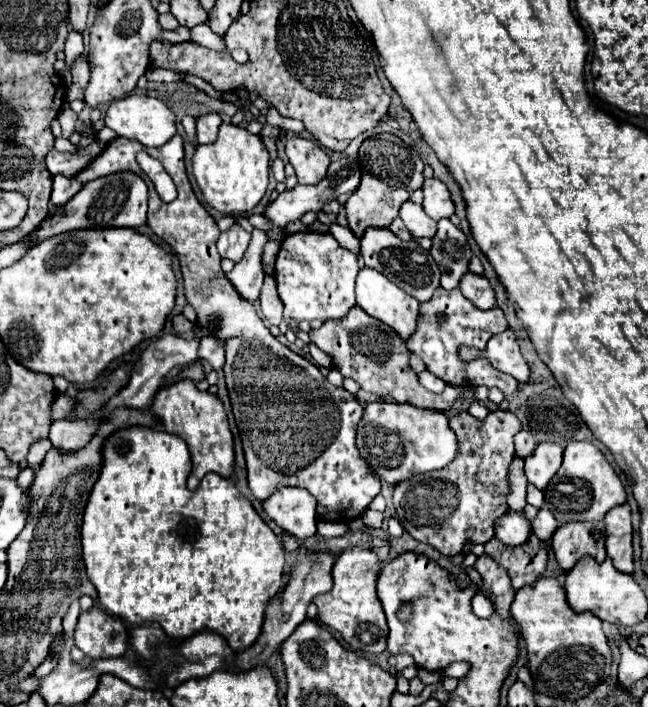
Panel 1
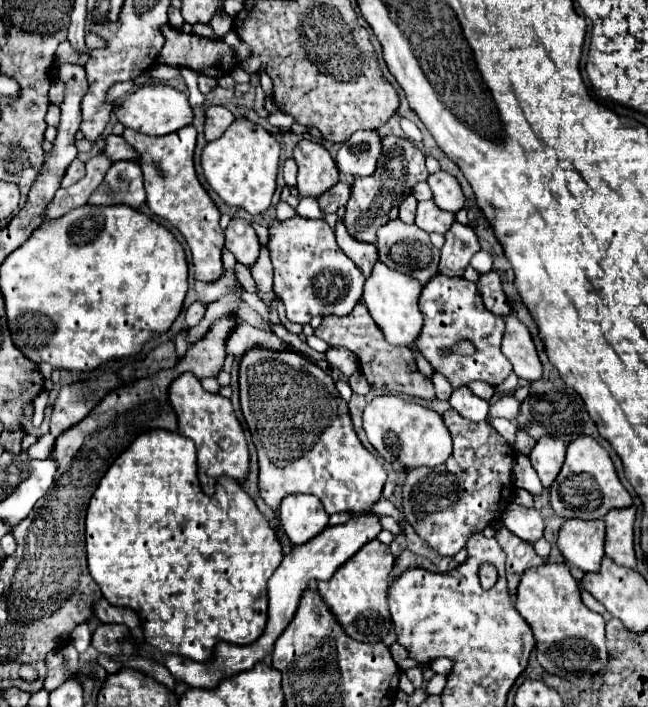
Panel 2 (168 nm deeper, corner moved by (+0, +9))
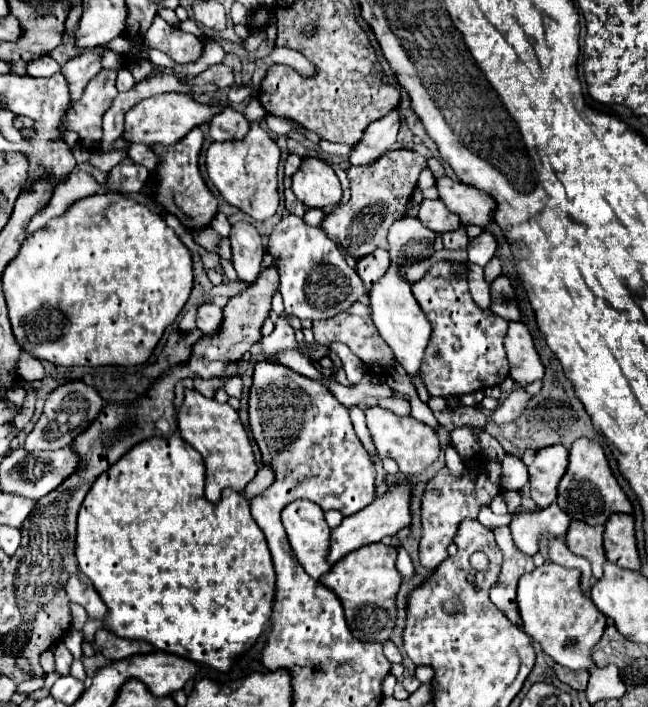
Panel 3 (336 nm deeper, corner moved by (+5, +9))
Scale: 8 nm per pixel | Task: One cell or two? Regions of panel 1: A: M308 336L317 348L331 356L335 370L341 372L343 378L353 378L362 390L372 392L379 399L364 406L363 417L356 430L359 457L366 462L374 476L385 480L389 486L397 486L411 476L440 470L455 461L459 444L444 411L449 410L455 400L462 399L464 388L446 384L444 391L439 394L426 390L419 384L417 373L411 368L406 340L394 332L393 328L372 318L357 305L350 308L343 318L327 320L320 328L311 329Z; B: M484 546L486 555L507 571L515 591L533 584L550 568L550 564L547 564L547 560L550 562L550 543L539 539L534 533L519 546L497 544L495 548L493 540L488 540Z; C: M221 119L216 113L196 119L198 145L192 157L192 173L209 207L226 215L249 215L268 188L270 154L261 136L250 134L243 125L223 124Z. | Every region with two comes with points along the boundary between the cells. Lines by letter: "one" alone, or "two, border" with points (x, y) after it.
A: two, border (379, 400), (385, 398), (443, 411)
B: one
C: two, border (222, 123), (218, 127), (216, 137), (211, 143), (198, 144)

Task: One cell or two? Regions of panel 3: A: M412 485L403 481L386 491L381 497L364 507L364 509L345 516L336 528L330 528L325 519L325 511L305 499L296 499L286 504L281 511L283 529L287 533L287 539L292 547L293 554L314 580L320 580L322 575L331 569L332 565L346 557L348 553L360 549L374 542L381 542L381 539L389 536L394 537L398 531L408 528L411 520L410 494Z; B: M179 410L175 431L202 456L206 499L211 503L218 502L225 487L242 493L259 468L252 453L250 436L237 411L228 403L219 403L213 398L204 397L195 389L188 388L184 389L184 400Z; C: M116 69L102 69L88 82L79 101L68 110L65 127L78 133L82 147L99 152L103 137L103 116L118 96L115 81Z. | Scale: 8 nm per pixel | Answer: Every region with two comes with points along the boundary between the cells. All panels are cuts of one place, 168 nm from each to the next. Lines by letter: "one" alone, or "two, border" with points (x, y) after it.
A: two, border (331, 528), (325, 554), (325, 560), (331, 565)
B: one
C: one

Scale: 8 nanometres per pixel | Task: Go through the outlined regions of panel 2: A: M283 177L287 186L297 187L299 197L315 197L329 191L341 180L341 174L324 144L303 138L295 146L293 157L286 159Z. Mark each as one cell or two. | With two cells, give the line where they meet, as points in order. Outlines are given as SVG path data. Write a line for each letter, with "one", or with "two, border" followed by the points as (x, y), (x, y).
A: two, border (293, 158), (297, 166), (295, 185)

